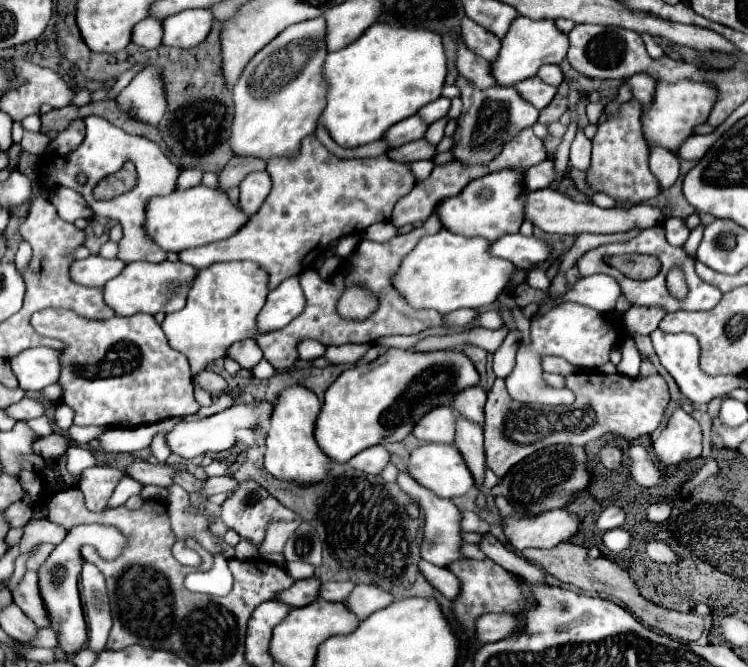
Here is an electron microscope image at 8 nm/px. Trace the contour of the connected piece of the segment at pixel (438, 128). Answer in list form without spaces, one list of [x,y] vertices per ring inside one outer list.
[[[444,116],[444,118],[436,120],[436,122],[432,122],[432,124],[428,126],[428,130],[426,130],[426,138],[428,138],[430,142],[436,142],[436,144],[438,144],[438,142],[442,140],[442,136],[444,136],[446,124],[448,124],[448,116]]]

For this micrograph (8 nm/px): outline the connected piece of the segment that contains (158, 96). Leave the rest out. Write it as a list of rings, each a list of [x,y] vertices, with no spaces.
[[[144,68],[142,72],[138,72],[134,80],[116,96],[116,102],[118,108],[130,114],[134,120],[156,126],[166,110],[158,70]]]

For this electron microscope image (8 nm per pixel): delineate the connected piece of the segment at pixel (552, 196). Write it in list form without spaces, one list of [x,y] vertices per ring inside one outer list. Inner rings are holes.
[[[550,188],[528,192],[526,194],[526,204],[524,204],[524,220],[530,220],[534,226],[548,234],[582,234],[582,232],[592,232],[592,234],[614,234],[614,232],[626,232],[634,226],[638,228],[648,228],[654,224],[660,224],[664,220],[664,214],[656,206],[648,204],[638,204],[630,210],[618,210],[618,208],[598,208],[596,204],[580,204],[570,198],[566,198],[560,192],[554,192]]]

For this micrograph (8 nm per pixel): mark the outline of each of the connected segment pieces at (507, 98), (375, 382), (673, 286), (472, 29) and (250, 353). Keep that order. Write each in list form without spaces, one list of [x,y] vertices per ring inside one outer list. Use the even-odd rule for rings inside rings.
[[[458,76],[456,86],[460,88],[460,98],[464,102],[462,114],[458,118],[458,130],[454,132],[454,158],[468,164],[488,162],[492,156],[500,154],[502,142],[508,142],[524,126],[532,126],[538,120],[538,110],[524,100],[516,88],[476,88],[468,78]]]
[[[390,348],[384,356],[380,356],[370,364],[356,364],[348,368],[326,390],[324,404],[316,418],[316,444],[330,460],[348,462],[354,454],[374,444],[388,442],[388,440],[400,442],[412,432],[412,426],[418,422],[418,418],[422,418],[422,414],[426,414],[432,406],[450,404],[456,392],[478,384],[478,380],[480,376],[474,364],[462,352],[440,350],[440,352],[420,354],[420,352]]]
[[[674,266],[668,276],[666,276],[666,286],[668,286],[668,292],[674,294],[674,298],[678,300],[684,300],[686,298],[686,278],[684,278],[684,272],[680,266]]]
[[[468,16],[462,18],[462,36],[472,52],[484,56],[488,62],[492,62],[492,58],[496,58],[496,54],[500,50],[500,38],[496,34],[492,34],[490,30],[472,22]]]
[[[246,338],[246,340],[234,342],[234,344],[226,350],[226,358],[232,358],[232,360],[238,362],[242,368],[250,370],[250,368],[254,368],[254,366],[262,360],[262,354],[260,354],[260,346],[256,344],[256,340]]]

